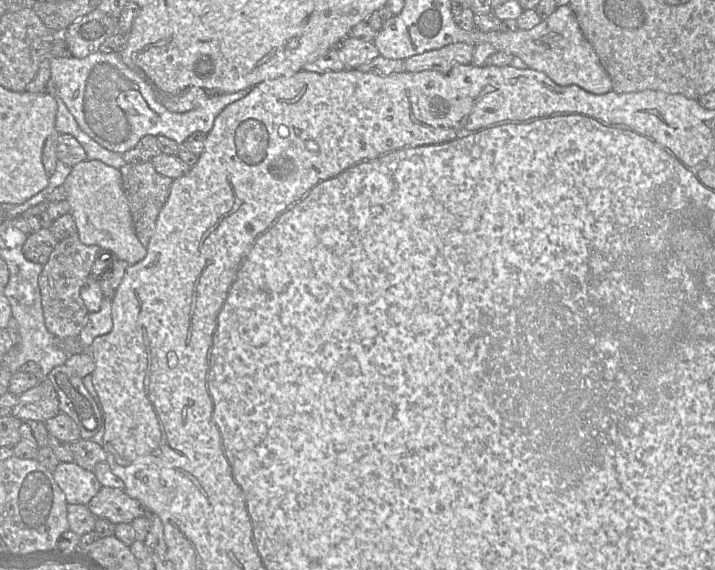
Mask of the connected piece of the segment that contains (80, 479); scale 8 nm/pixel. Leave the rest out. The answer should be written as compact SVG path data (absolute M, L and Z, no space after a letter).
M60 462L52 474L71 505L87 505L102 487L92 471L75 462Z

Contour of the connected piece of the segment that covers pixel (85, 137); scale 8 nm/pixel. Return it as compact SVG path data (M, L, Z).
M97 51L85 58L52 57L49 63L49 94L57 101L55 130L72 135L84 148L86 160L100 160L118 169L126 164L121 154L135 147L146 135L165 136L180 146L196 132L207 135L217 116L254 88L213 96L191 111L176 113L158 101L149 84L122 61L120 53Z

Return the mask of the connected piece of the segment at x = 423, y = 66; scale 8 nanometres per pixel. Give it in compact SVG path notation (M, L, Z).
M455 43L427 51L404 60L404 68L407 72L438 71L448 73L455 66L472 64L475 46L467 43Z

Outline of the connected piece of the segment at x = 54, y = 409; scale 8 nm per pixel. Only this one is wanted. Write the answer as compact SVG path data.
M47 378L41 379L38 385L19 395L12 410L12 416L21 421L43 423L58 413L60 413L58 396Z

